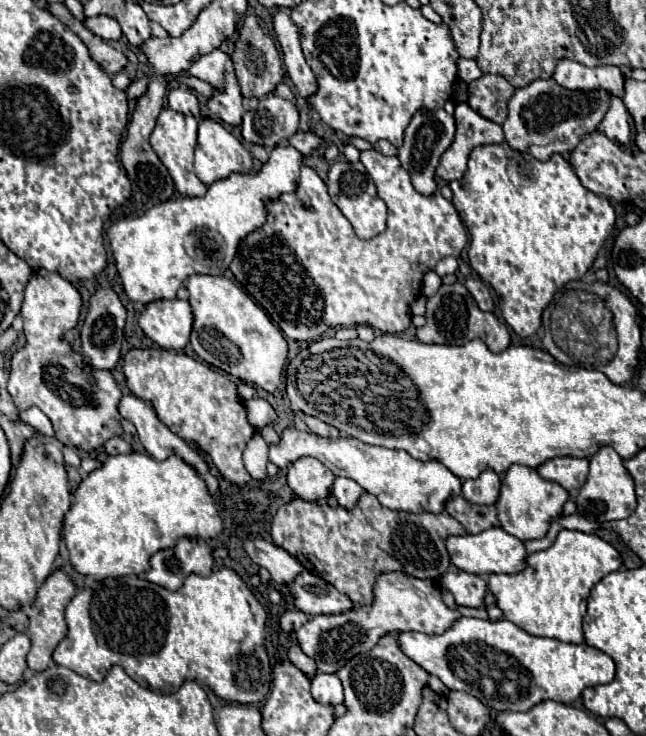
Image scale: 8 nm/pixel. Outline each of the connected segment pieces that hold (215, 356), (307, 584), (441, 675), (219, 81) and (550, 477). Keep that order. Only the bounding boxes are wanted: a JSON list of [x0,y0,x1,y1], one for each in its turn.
[[186,275,288,393],[280,571,356,615],[398,617,616,711],[188,51,228,91],[536,457,588,491]]

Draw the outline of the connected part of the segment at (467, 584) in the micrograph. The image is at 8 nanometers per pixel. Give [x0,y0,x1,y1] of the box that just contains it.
[440,569,486,607]

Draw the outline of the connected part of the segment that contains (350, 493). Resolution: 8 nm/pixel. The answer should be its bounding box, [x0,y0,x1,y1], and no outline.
[332,477,364,505]

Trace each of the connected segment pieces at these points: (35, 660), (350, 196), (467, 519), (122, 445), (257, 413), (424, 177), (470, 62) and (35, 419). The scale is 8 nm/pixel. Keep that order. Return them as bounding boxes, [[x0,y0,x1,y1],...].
[[28,569,76,671],[328,163,386,239],[446,495,498,533],[104,437,134,455],[244,397,276,431],[398,109,454,195],[458,59,482,83],[18,407,52,435]]

